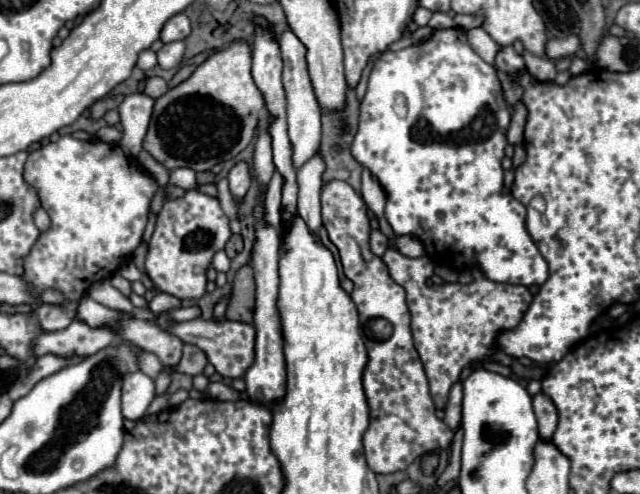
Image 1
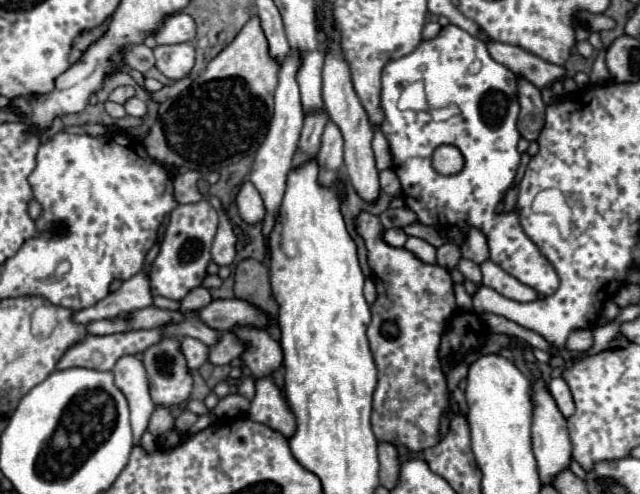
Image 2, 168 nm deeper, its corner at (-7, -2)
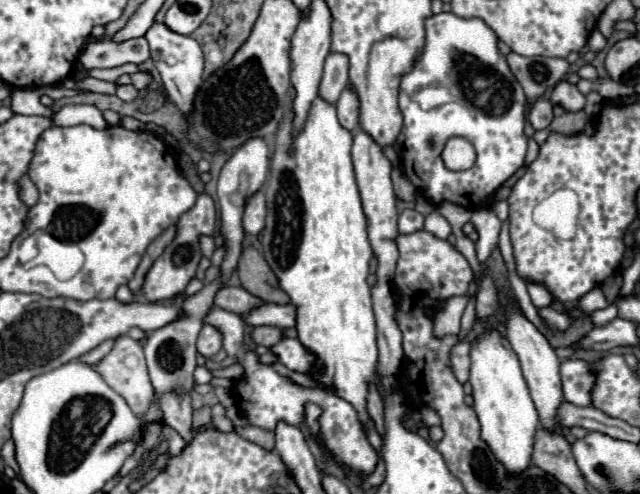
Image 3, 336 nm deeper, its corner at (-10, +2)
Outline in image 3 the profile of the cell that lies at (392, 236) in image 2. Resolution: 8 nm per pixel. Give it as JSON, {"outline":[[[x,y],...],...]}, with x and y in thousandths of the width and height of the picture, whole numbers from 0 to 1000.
{"outline":[[[634,423],[622,443],[622,468],[631,476],[656,468],[659,460],[663,460],[663,439],[647,423]]]}

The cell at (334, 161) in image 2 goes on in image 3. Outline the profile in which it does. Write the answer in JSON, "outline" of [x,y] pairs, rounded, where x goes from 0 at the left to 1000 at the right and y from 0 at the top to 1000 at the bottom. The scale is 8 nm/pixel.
{"outline":[[[538,180],[531,200],[528,200],[528,209],[525,209],[525,229],[528,229],[531,253],[538,261],[544,261],[544,265],[559,261],[559,237],[563,237],[559,217],[563,217],[559,192],[550,180]]]}

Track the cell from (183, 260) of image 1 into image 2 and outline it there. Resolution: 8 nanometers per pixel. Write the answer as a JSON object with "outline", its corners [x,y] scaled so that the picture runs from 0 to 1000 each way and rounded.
{"outline":[[[323,403],[295,415],[280,415],[267,431],[255,480],[255,500],[236,536],[233,565],[236,565],[239,601],[252,597],[264,605],[286,605],[298,585],[314,577],[323,553],[323,536],[330,528],[330,492],[339,472],[339,451],[342,451],[339,427],[330,419]]]}

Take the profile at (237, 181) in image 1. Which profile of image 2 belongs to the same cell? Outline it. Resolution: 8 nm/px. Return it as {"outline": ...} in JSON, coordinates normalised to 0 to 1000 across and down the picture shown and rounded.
{"outline":[[[383,366],[377,387],[370,391],[370,423],[373,423],[373,435],[383,451],[389,451],[389,455],[411,451],[411,439],[417,431],[411,403],[408,403],[405,387],[389,366]]]}

